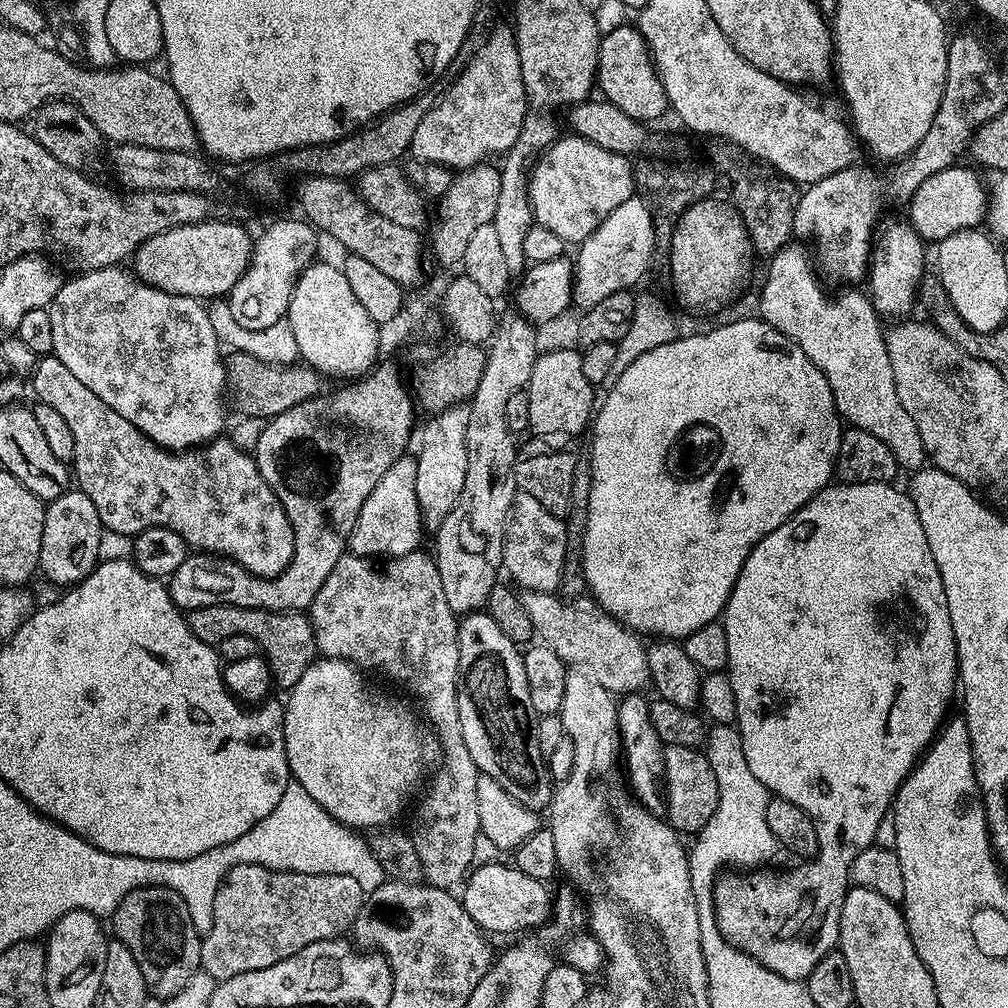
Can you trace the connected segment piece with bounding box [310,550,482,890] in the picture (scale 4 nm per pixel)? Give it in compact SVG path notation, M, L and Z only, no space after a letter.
M417 550L405 556L393 556L385 560L345 554L342 558L338 558L338 566L334 566L334 570L330 570L330 575L326 578L326 582L322 582L322 590L318 590L318 594L314 594L314 602L310 609L310 619L312 621L312 629L314 630L314 638L316 639L316 650L321 657L329 660L346 660L348 663L356 665L361 670L367 670L369 673L371 673L370 671L381 672L386 679L397 680L398 683L404 684L406 691L413 692L420 699L420 704L424 707L425 714L428 715L429 721L427 720L427 723L438 741L442 759L431 777L431 780L433 779L432 785L429 786L428 793L424 796L424 801L417 806L416 813L412 816L410 835L414 844L414 850L417 851L420 859L420 870L423 879L435 888L455 889L455 884L457 883L457 887L469 875L470 869L474 864L472 859L476 856L476 840L479 841L481 839L480 827L478 826L478 778L482 773L476 767L474 758L470 758L470 749L466 747L466 738L462 738L462 722L458 718L458 617L456 613L450 610L450 606L446 606L446 594L442 591L442 577L438 574L438 566L435 559L429 553L427 556L424 550Z

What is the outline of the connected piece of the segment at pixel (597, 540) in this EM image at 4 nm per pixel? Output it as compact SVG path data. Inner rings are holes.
M732 320L729 324L720 324L717 328L702 333L701 336L683 336L666 342L666 346L646 350L642 358L634 358L634 362L630 362L630 366L622 370L618 379L611 381L604 401L601 404L599 401L595 409L594 419L590 424L592 481L584 535L584 577L591 599L627 629L645 637L652 636L648 638L663 638L677 642L694 634L694 630L701 626L717 623L721 619L734 582L756 543L766 538L766 534L778 530L782 522L790 519L798 509L806 506L806 502L810 502L810 498L814 498L828 487L836 470L838 446L842 435L840 413L836 411L834 394L830 390L830 382L826 382L826 374L822 374L822 370L818 370L818 366L814 366L814 362L806 358L804 351L795 342L774 330L764 320ZM694 424L711 424L715 427L720 435L718 462L714 462L712 469L699 482L673 480L666 467L668 451L672 449L672 443Z

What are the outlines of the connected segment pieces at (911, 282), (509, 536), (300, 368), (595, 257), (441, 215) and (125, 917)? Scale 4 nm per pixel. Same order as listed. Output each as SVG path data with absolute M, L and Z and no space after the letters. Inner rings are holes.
M907 222L888 224L885 228L883 225L879 229L874 240L866 285L868 284L867 291L870 293L872 305L876 307L881 317L904 318L911 313L908 311L912 307L917 307L920 282L926 275L924 248L926 248L925 241L921 240L920 235Z
M517 491L512 513L508 515L508 529L504 532L503 571L509 572L513 580L511 583L521 584L521 589L555 593L562 578L567 537L568 529L561 517L550 514L550 510L530 498L530 494Z
M232 350L224 356L224 368L228 372L231 395L232 392L236 395L236 408L241 417L271 418L326 392L325 373L317 372L303 362L268 363L250 353Z
M634 194L629 200L622 202L622 206L618 206L618 210L609 214L606 222L602 222L602 226L598 226L598 230L594 230L594 234L590 234L590 238L586 238L578 245L577 252L580 253L574 256L573 305L577 309L583 310L590 306L598 306L598 302L602 302L602 298L610 298L610 294L629 291L633 287L631 284L638 283L643 278L644 271L649 271L653 250L654 226L652 225L652 215L643 199Z
M485 162L475 164L473 168L465 169L459 174L453 175L450 190L446 190L444 196L439 197L436 208L436 221L432 224L432 244L430 240L430 252L436 255L440 264L459 265L466 254L466 242L481 228L491 224L494 218L494 210L498 210L498 186L500 185L500 170L495 163Z
M162 886L135 888L122 898L116 913L110 917L110 928L115 939L122 941L130 949L130 954L134 954L153 997L167 998L178 994L178 990L184 989L186 982L201 971L202 933L194 926L186 902L182 902L174 890Z

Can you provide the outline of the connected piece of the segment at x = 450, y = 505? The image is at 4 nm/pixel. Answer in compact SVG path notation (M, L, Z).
M467 403L455 404L435 413L420 436L420 452L415 453L418 466L418 506L425 529L435 530L454 510L466 482L466 426L470 422Z

